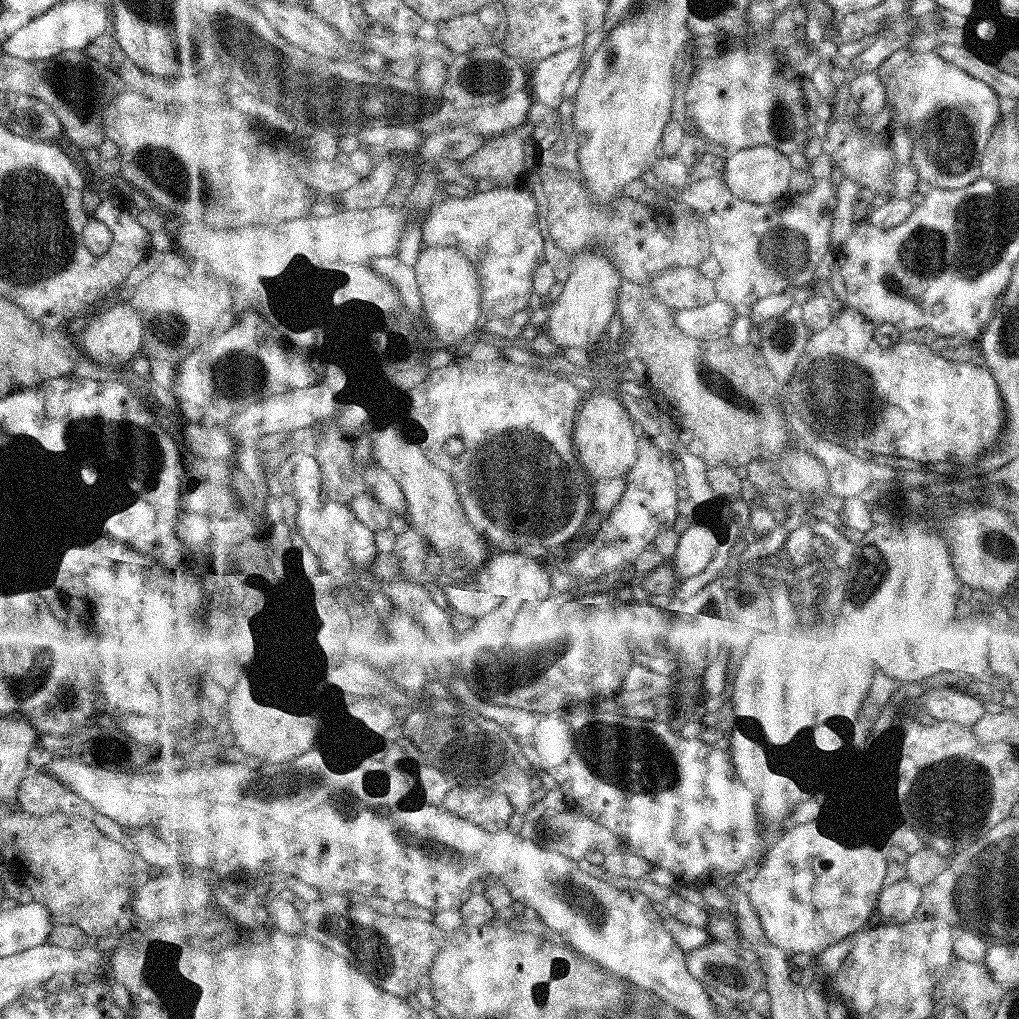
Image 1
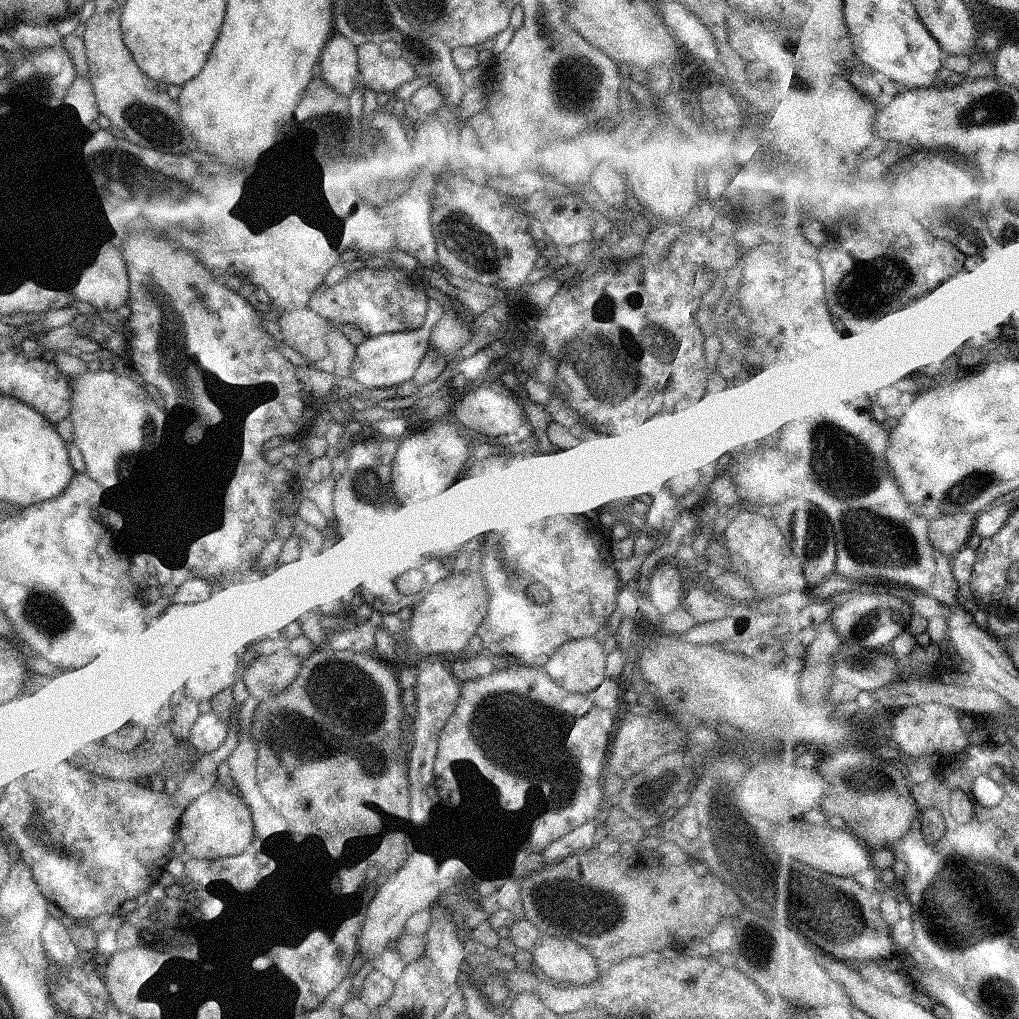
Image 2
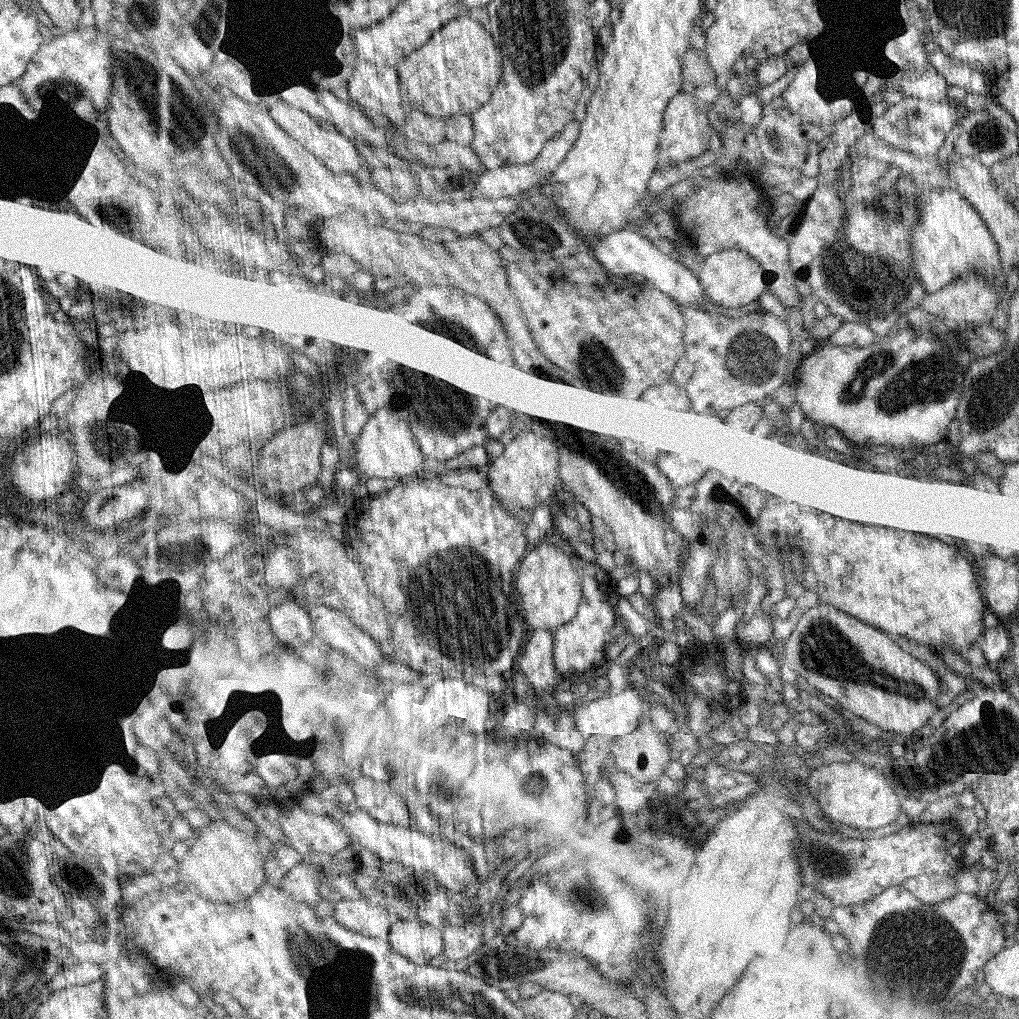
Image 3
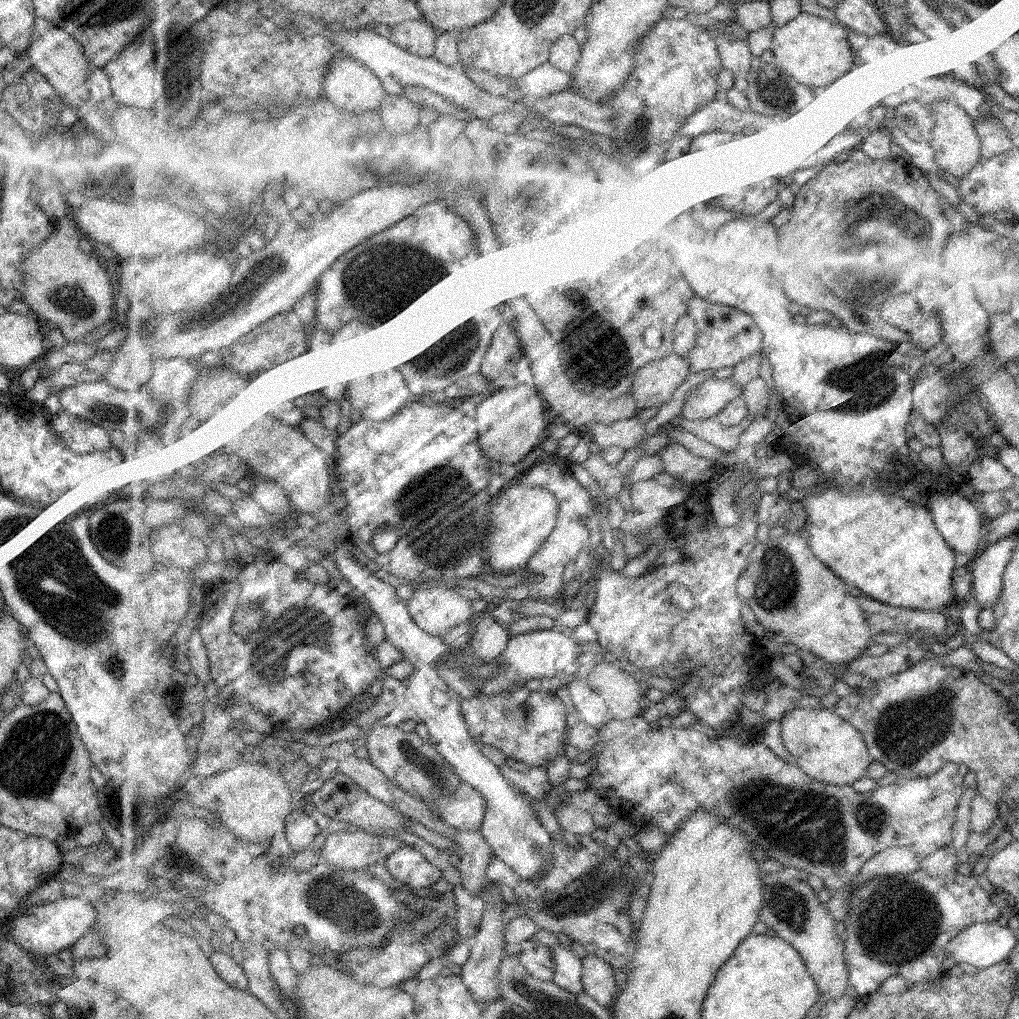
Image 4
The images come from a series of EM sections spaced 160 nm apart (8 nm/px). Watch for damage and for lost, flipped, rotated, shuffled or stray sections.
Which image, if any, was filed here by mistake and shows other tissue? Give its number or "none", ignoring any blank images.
none

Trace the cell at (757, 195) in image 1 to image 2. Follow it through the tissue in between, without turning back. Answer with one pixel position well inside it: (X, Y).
(217, 824)

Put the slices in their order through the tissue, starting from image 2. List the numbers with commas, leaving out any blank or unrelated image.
2, 4, 3, 1

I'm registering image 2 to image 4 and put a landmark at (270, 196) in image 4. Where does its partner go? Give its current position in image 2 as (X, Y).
(646, 864)

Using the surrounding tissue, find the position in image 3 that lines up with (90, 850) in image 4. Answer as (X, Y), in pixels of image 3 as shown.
(76, 938)

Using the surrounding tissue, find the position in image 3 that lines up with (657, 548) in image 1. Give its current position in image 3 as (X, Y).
(596, 691)

